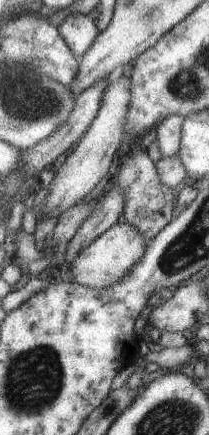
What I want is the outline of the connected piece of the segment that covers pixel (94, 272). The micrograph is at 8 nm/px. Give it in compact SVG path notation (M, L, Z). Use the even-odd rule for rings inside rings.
M116 223L87 245L85 249L82 249L82 252L79 252L73 261L63 268L64 276L68 280L73 279L74 283L96 289L116 284L131 272L131 268L145 252L147 244L148 240L135 226L128 223Z

